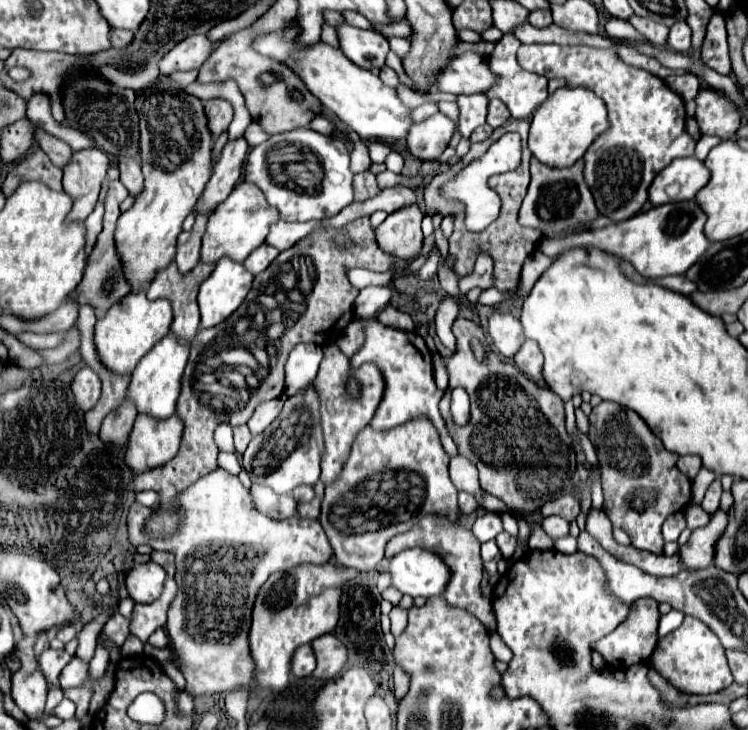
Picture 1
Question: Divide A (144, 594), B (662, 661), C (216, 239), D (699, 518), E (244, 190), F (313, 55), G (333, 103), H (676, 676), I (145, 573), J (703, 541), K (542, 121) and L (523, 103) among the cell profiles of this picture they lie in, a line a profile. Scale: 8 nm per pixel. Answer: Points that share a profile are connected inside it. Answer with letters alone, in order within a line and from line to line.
A I
B H
C E
D
F G
J
K
L

